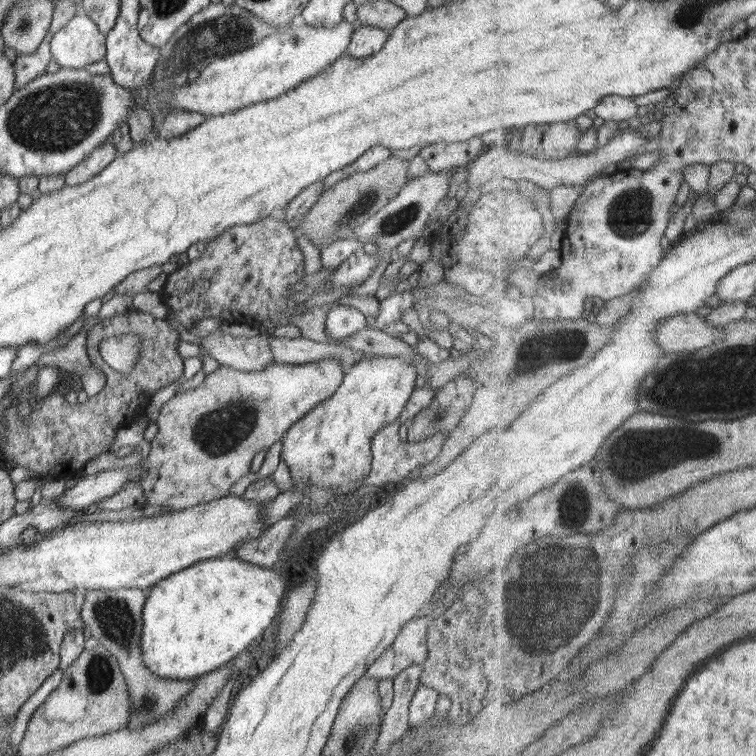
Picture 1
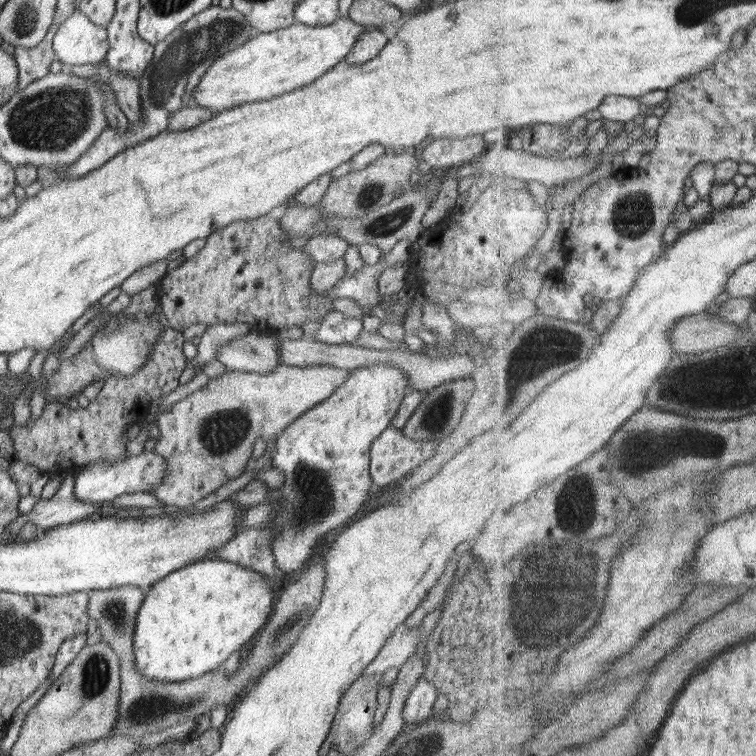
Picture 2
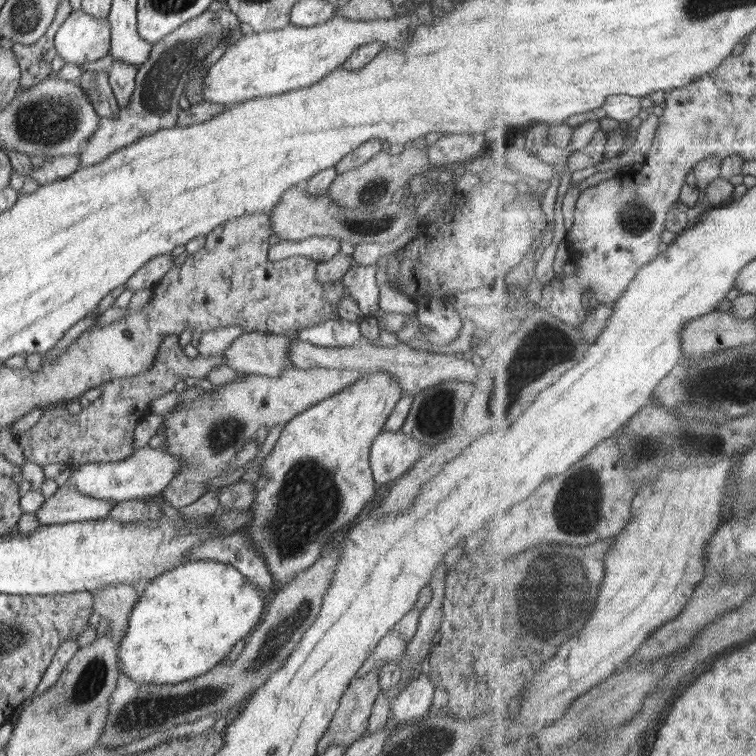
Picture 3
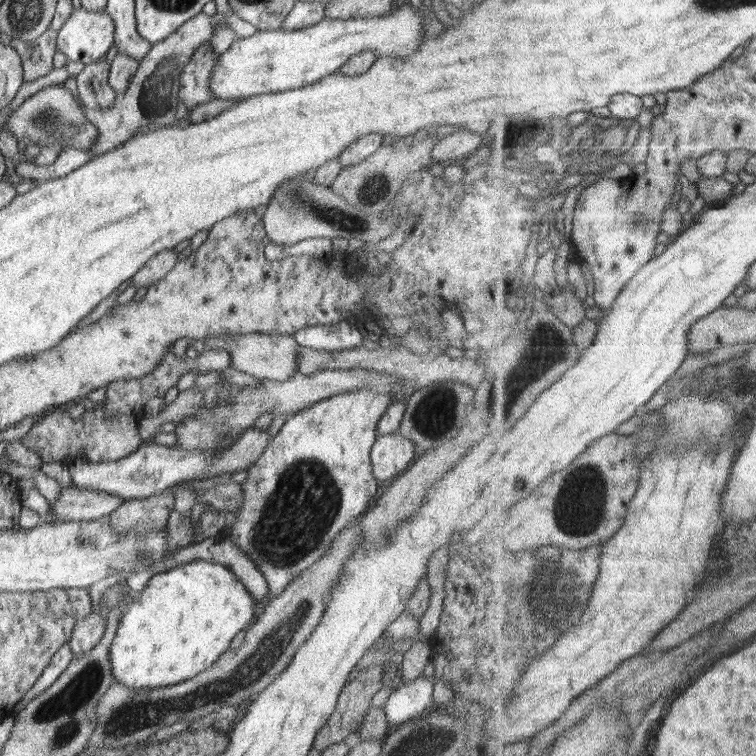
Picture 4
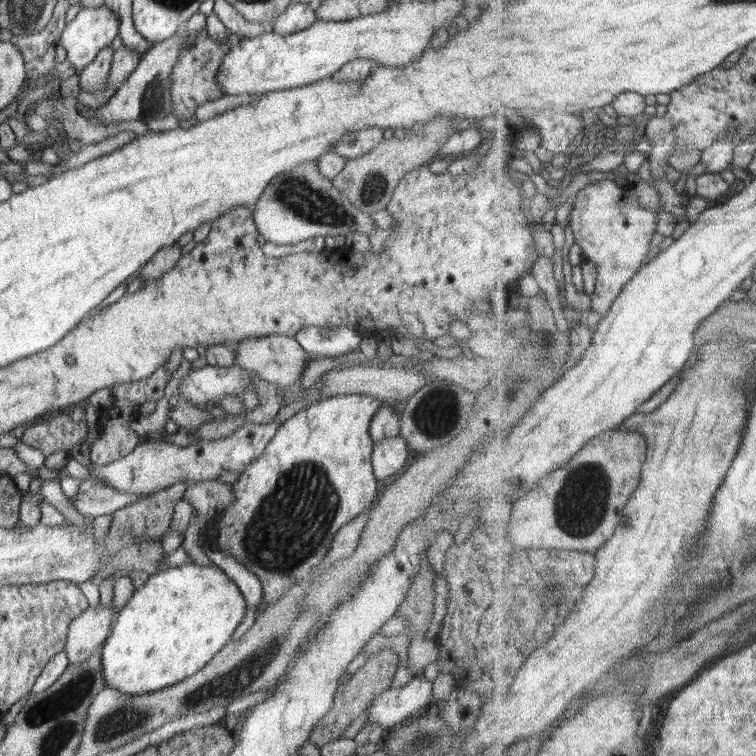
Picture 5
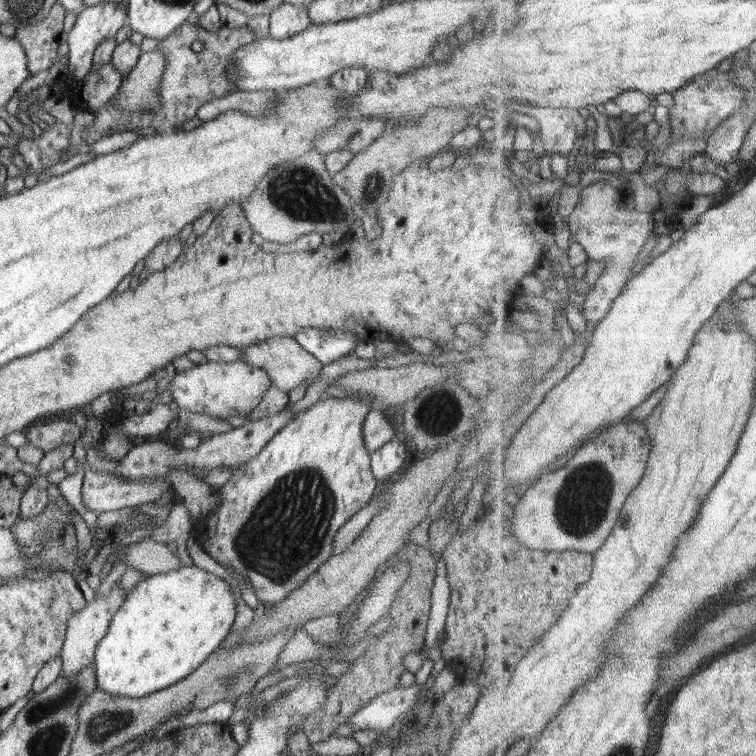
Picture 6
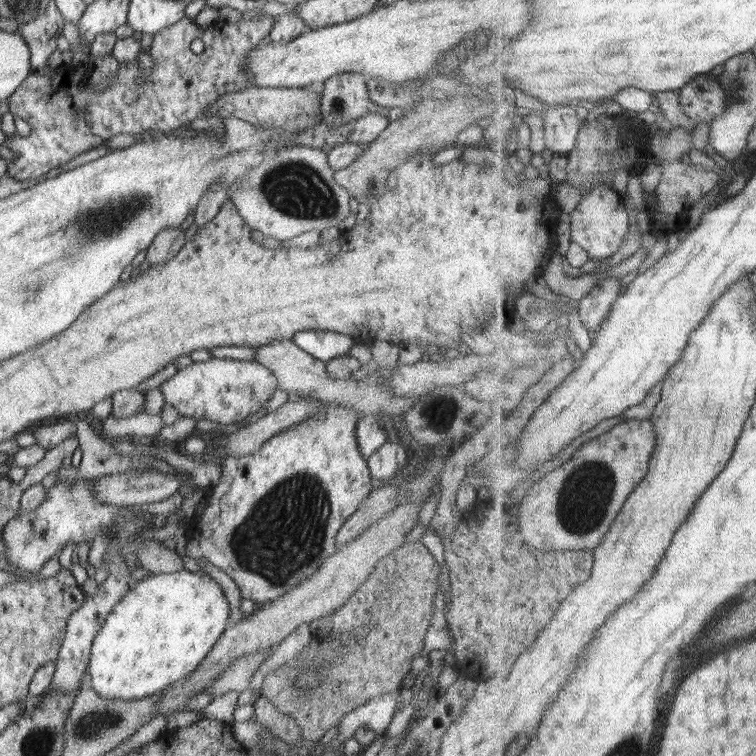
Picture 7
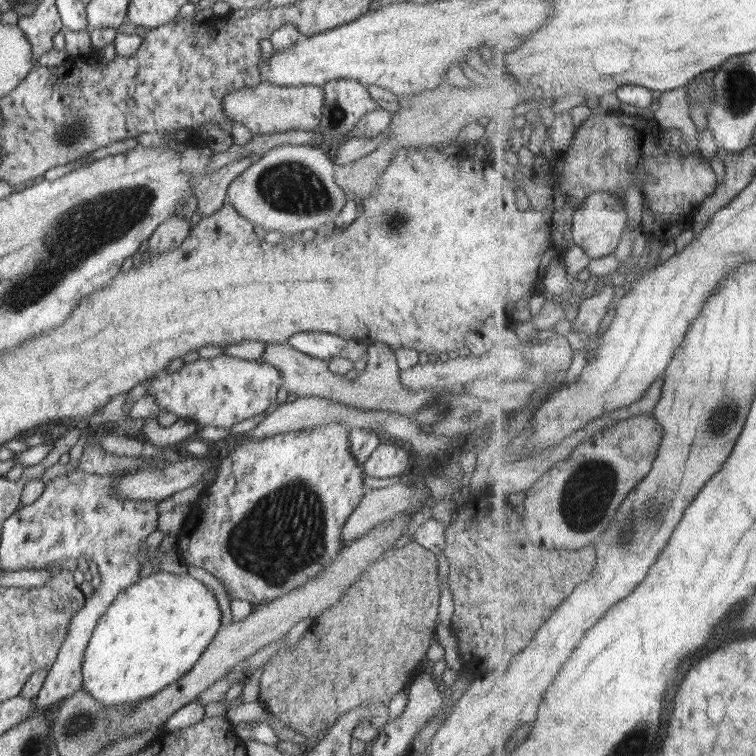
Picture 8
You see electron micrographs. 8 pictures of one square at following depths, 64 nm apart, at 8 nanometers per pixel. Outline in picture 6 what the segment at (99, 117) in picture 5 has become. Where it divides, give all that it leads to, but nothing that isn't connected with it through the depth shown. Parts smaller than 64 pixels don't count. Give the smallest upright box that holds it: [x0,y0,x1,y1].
[115,50,166,112]

